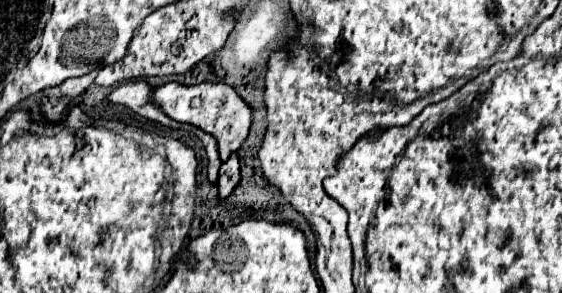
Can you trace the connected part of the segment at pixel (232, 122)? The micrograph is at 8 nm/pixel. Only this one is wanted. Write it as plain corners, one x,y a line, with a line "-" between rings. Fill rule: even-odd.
166,83
154,91
154,103
166,111
166,115
178,123
190,123
218,141
218,155
222,163
242,147
252,123
252,109
240,99
240,95
226,83
200,83
184,87
178,83

